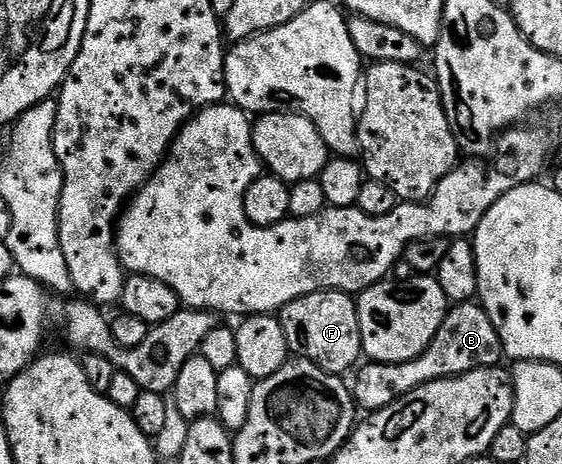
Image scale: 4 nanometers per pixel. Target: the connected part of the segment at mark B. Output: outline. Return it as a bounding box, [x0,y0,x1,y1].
[352,303,504,413]

